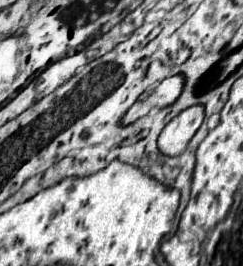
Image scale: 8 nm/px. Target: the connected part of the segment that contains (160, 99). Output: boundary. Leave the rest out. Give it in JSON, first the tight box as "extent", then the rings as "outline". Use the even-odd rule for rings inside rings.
{"extent":[122,73,186,125],"outline":[[[182,73],[162,79],[156,87],[144,91],[138,97],[138,101],[128,109],[128,113],[126,113],[126,117],[124,117],[122,123],[124,125],[134,123],[138,117],[144,117],[154,107],[168,107],[170,103],[174,103],[178,99],[178,95],[182,93],[184,83],[186,83],[186,79],[184,79]]]}

